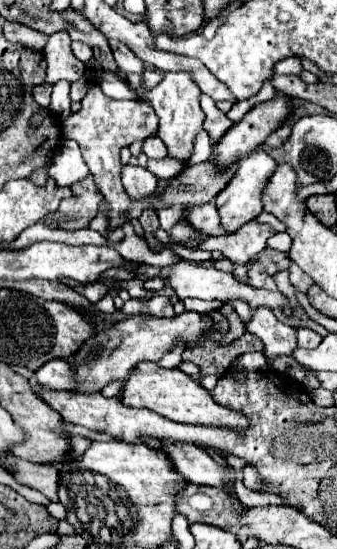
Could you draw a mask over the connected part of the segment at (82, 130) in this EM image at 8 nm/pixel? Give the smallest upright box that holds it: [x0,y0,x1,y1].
[62,85,158,231]

